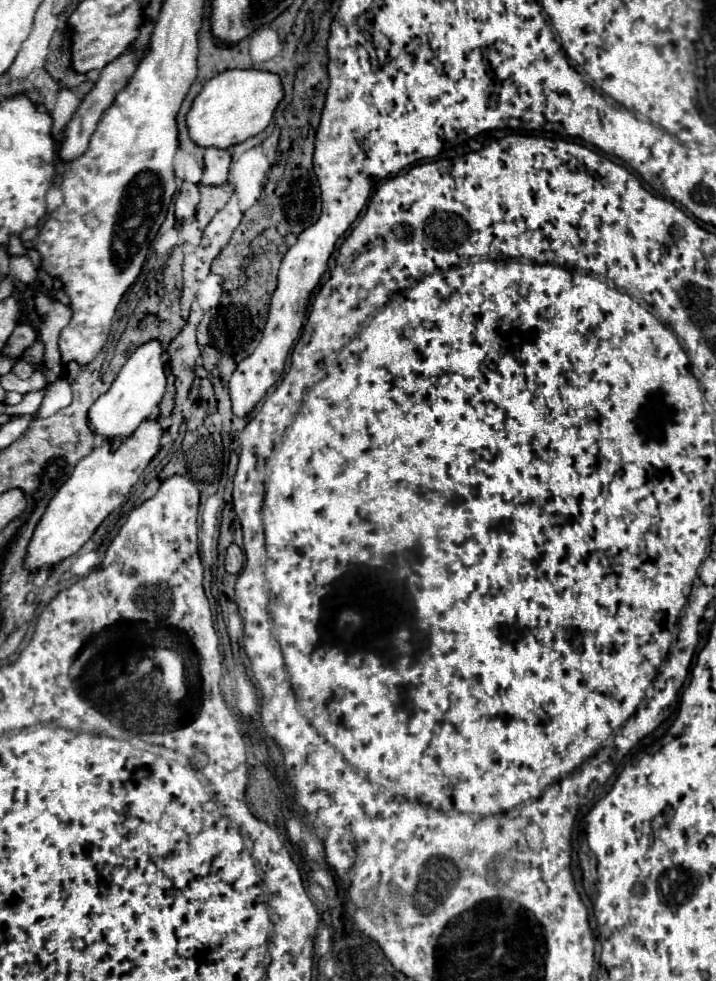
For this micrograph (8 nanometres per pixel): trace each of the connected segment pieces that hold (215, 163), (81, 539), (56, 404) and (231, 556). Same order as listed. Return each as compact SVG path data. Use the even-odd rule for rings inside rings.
M206 148L204 150L204 178L202 184L222 184L226 182L232 154L222 148Z
M148 418L120 448L112 450L112 444L108 440L100 442L88 456L84 456L72 476L62 484L62 488L56 492L56 496L50 500L42 520L38 522L34 536L28 546L26 566L28 570L40 570L44 566L58 566L60 560L72 556L90 540L90 536L96 532L96 528L102 524L102 520L124 502L130 488L138 482L140 474L146 470L150 460L160 450L160 440L164 436L164 428L160 426L158 418Z
M60 378L58 382L52 382L48 386L48 392L42 400L42 406L40 410L36 412L36 416L52 416L56 414L60 408L66 408L68 404L72 402L72 390L70 390L70 384Z
M230 544L226 552L226 572L228 574L238 574L244 568L244 552L240 546Z

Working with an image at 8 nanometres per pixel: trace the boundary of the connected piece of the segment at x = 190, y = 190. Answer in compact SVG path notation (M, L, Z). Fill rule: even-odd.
M184 182L180 192L178 192L178 198L176 198L176 218L178 220L186 220L194 214L196 206L200 202L200 192L198 192L198 186L192 184L192 182Z

